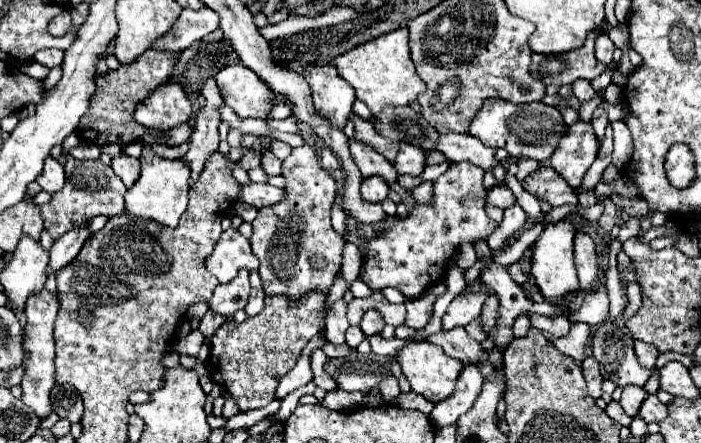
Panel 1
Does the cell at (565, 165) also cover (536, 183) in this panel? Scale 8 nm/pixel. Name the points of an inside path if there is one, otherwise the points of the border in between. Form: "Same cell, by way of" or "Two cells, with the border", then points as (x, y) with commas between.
Two cells, with the border (548, 163), (551, 164), (551, 166), (570, 184), (570, 187), (572, 187), (572, 189), (575, 189), (576, 191)

